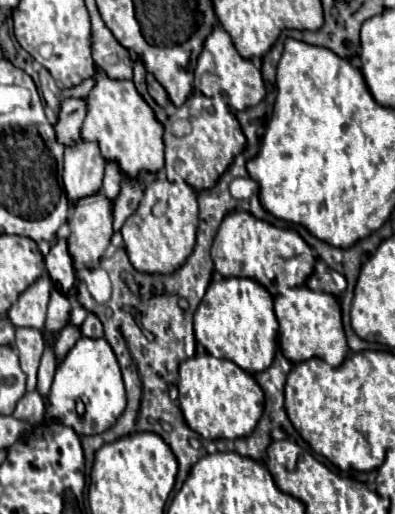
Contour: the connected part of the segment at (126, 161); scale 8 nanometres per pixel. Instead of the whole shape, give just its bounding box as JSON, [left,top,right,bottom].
[82,69,164,175]

